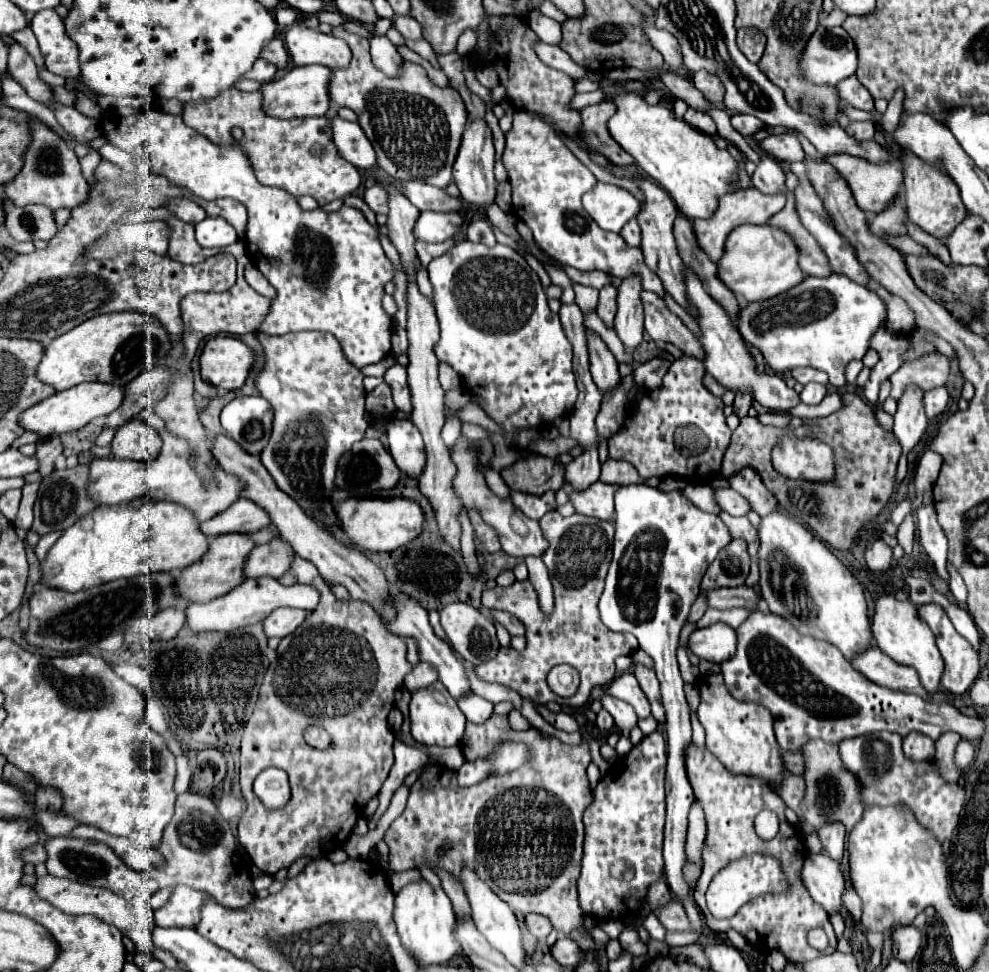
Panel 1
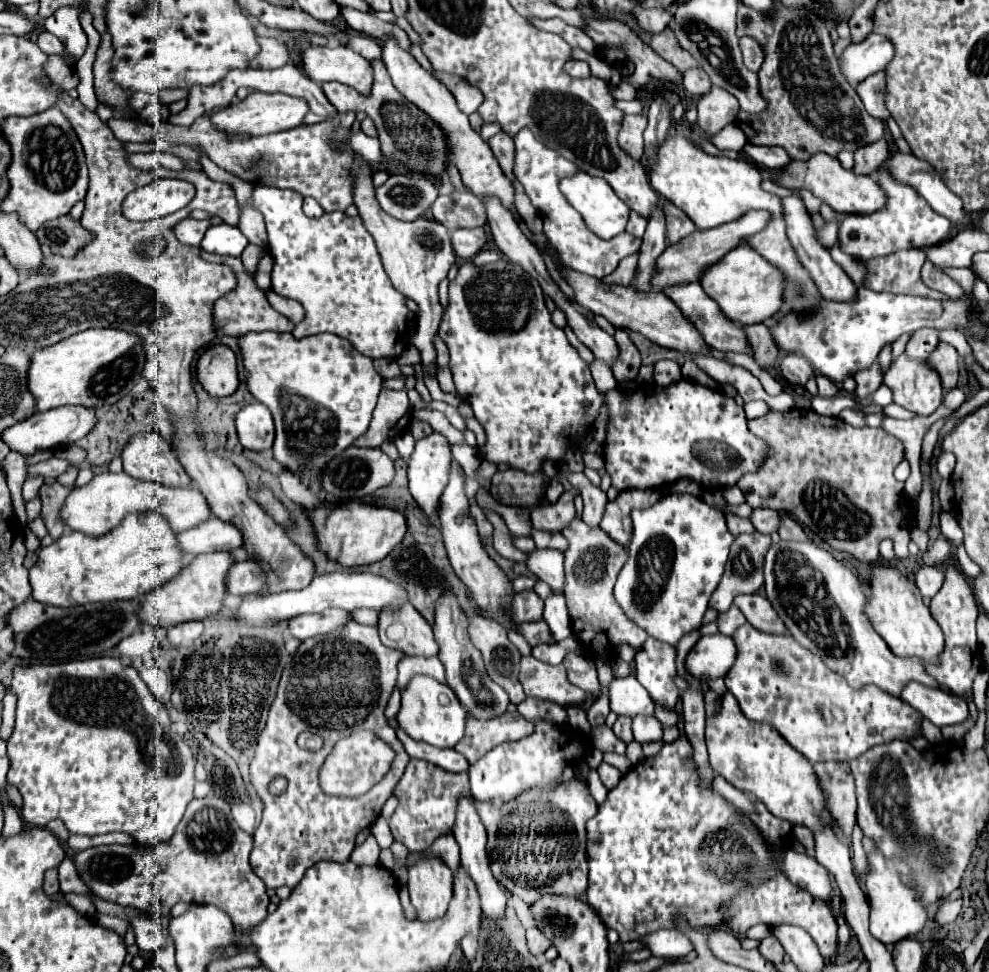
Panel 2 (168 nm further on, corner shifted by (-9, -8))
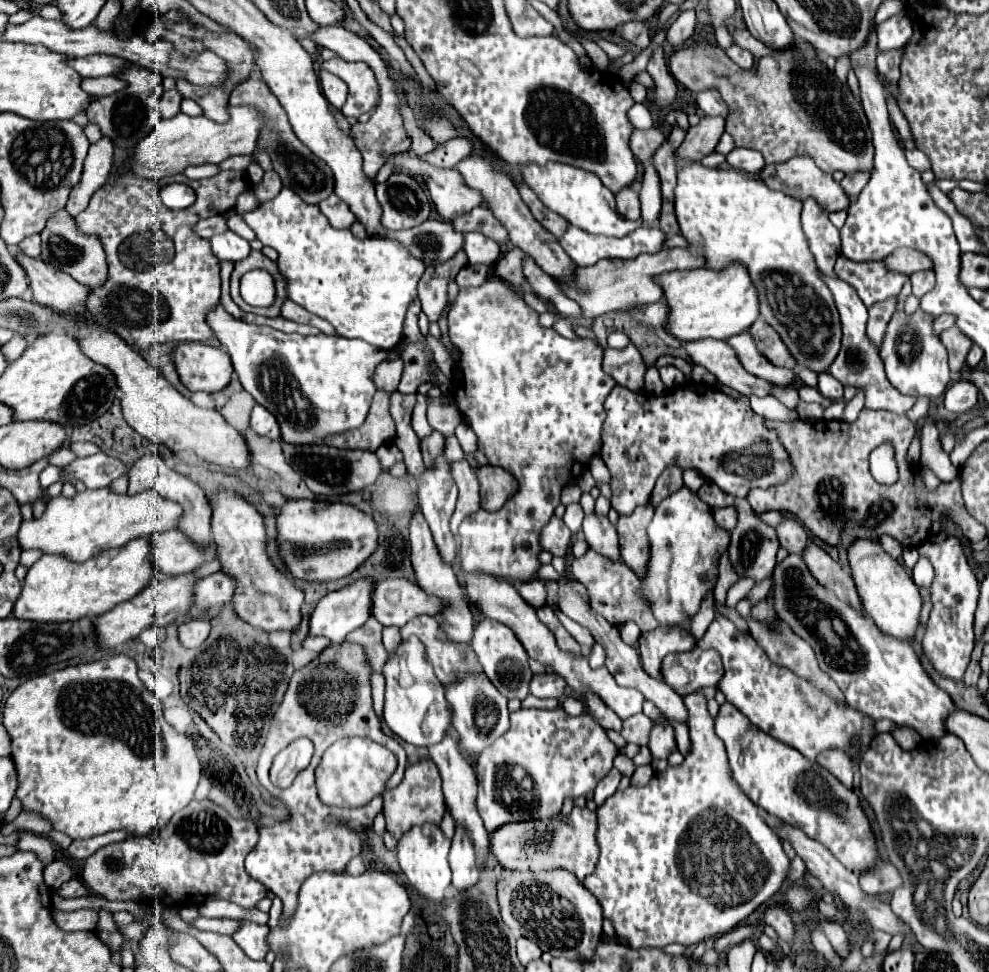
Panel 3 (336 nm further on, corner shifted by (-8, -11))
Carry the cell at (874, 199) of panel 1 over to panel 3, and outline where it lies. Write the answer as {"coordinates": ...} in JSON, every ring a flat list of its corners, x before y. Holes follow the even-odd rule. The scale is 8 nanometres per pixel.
{"coordinates":[[791,158,789,162,783,162,783,164,769,164,759,172,759,178,771,190,781,190,781,192,785,192,797,200,813,198,825,212,845,210,849,206,849,198,845,192,841,192,841,186,833,180,831,174,819,170,811,158]]}

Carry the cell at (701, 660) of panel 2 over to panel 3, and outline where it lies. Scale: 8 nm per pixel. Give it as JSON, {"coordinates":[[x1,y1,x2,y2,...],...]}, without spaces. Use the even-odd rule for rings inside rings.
{"coordinates":[[693,648,663,658,661,678,679,696,687,696,705,686,717,686,723,676,723,662,715,650]]}

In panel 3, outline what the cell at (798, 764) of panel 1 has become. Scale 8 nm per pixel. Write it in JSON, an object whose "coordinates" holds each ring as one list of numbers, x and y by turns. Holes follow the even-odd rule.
{"coordinates":[[823,750,817,756,817,764,827,768,833,776,837,776,847,788,853,788,853,764,845,750]]}

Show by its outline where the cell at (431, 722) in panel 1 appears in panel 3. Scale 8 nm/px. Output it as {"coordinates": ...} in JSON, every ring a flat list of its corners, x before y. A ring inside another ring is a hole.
{"coordinates":[[417,638,399,642,397,650,383,666,385,676,385,722,405,742,415,746,431,746,451,728,451,712,445,702,445,688,437,680,433,666,425,656,425,646]]}

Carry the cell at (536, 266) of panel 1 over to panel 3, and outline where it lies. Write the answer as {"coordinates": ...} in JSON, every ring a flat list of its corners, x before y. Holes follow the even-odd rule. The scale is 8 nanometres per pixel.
{"coordinates":[[523,292,523,300,525,300,525,304,527,304,531,310,535,310,537,314,547,312,547,304,545,304,539,296,533,296,531,292]]}

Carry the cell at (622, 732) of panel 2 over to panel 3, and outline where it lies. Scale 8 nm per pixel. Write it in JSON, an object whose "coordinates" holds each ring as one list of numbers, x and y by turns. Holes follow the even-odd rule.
{"coordinates":[[641,712,641,714,635,714,635,716,631,716,631,718,627,718,627,720,623,722,621,736,623,736,627,742,639,744,639,746,647,746,651,728,653,728,653,720]]}

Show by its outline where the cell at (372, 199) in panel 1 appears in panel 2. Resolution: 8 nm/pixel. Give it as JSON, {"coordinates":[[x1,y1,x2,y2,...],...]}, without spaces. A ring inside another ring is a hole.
{"coordinates":[[394,173,382,187,376,189,380,207,400,221,414,221,422,217,428,213,436,197,438,189,434,183,420,175]]}

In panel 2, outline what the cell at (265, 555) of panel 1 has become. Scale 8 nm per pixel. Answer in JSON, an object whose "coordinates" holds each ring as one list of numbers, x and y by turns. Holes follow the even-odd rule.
{"coordinates":[[248,559,234,565,230,571,230,593,234,595,250,595,260,593,266,587,266,573,256,559]]}

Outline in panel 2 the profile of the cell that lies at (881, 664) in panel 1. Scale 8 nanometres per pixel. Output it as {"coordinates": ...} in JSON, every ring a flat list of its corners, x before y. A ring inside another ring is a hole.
{"coordinates":[[910,681,904,685,900,695,908,705,920,711,936,727,962,723,968,717,966,699,954,693,946,693,938,687,928,687,918,681]]}

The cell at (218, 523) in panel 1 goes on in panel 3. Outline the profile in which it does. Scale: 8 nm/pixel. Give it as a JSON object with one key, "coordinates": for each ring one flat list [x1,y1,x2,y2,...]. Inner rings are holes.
{"coordinates":[[177,528,169,532,157,532,149,538,149,542,155,568,167,576,181,576,193,572,203,562,215,558,215,552,203,552,193,542,187,542,187,538]]}

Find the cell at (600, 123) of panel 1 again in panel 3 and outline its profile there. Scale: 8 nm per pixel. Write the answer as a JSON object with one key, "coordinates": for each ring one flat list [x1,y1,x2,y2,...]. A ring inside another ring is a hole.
{"coordinates":[[651,128,651,130,635,130,631,136,631,150,637,160,645,162,649,160,655,150,665,142,665,136,661,130]]}

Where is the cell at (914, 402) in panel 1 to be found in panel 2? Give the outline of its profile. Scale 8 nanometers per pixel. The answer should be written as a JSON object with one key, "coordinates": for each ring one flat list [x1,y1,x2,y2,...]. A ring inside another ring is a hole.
{"coordinates":[[900,355,884,375,884,383,892,389,894,403,916,413,916,417,928,417,942,403,942,385,926,361]]}

